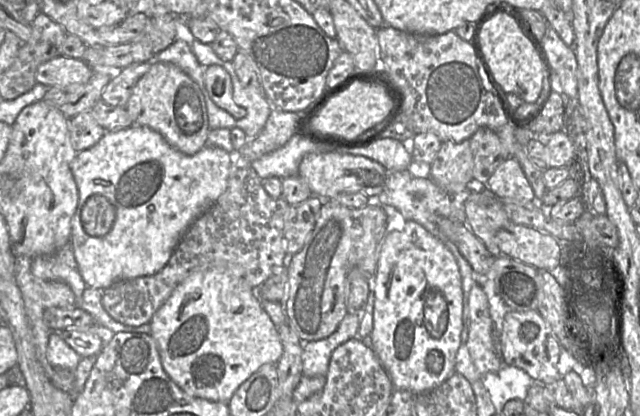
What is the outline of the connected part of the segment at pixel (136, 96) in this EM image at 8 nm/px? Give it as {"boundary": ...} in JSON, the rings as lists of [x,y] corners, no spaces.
{"boundary":[[[153,60],[149,71],[132,87],[124,107],[133,125],[159,132],[175,149],[193,155],[207,145],[209,132],[206,102],[200,87],[179,67]]]}

